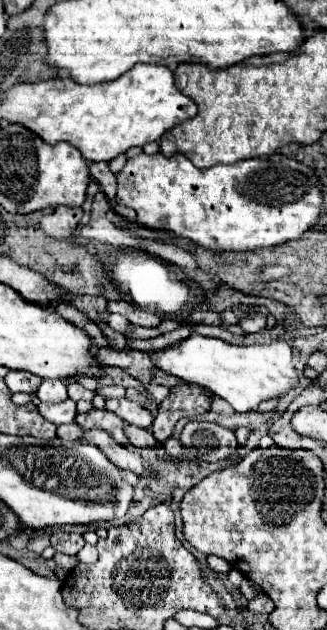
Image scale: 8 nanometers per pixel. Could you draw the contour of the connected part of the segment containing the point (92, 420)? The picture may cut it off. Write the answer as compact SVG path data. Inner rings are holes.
M92 409L88 413L78 413L76 415L76 423L84 429L104 429L112 439L116 439L120 445L126 445L128 439L122 431L124 421L118 419L114 413L106 411L106 409Z

